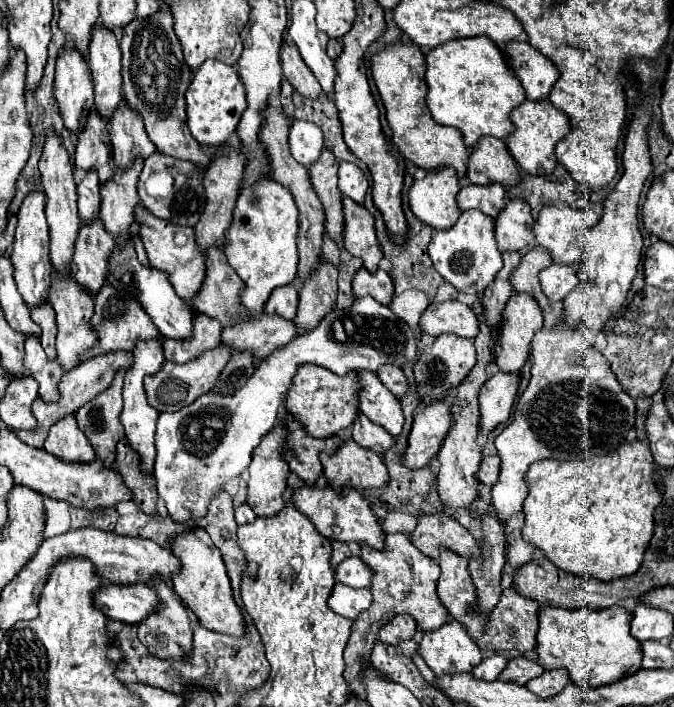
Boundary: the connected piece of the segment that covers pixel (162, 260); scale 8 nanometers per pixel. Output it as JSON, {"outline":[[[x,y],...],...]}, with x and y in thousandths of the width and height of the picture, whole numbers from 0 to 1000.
{"outline":[[[209,291],[200,294],[200,314],[206,317],[206,337],[215,348],[218,362],[221,362],[221,373],[233,382],[248,385],[251,399],[257,402],[260,413],[277,430],[283,430],[286,421],[292,419],[295,405],[301,402],[301,393],[304,393],[304,365],[292,351],[286,322],[263,322],[263,317],[251,317],[251,311],[230,308],[227,303],[221,303]]]}

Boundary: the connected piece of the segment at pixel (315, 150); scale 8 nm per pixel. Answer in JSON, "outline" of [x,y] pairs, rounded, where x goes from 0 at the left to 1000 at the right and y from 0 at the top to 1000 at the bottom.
{"outline":[[[447,170],[435,173],[429,184],[429,209],[432,209],[432,221],[444,232],[458,235],[461,229],[467,229],[479,207],[482,207],[482,198],[479,198],[476,181],[458,173],[447,173]]]}

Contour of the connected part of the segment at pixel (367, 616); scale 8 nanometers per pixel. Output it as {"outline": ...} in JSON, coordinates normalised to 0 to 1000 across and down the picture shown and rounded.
{"outline":[[[571,752],[568,778],[545,775],[545,769],[536,769],[536,792],[553,809],[553,820],[550,820],[553,854],[527,874],[524,888],[521,888],[521,900],[518,900],[515,914],[512,914],[512,939],[515,939],[512,962],[515,962],[515,967],[536,965],[536,956],[530,953],[533,950],[530,948],[533,945],[530,942],[533,928],[542,928],[550,922],[562,888],[571,885],[583,871],[598,868],[598,866],[610,868],[619,877],[619,885],[625,894],[645,891],[666,877],[666,866],[651,851],[648,835],[645,835],[648,818],[651,818],[651,798],[642,789],[622,781],[613,772],[613,767],[604,761],[604,755]]]}

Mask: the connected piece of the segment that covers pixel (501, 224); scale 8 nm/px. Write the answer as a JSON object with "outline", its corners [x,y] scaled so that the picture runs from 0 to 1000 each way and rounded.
{"outline":[[[752,283],[749,294],[734,311],[734,337],[743,356],[776,356],[782,345],[791,345],[791,306],[779,283]]]}

